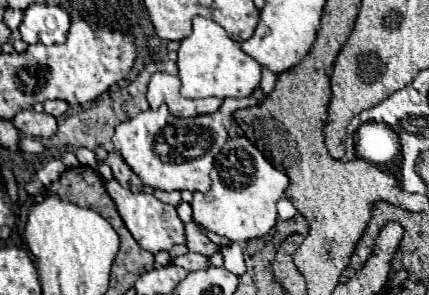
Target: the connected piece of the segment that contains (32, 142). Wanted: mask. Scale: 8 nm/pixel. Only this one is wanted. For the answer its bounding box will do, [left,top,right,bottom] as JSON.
[20,137,44,155]

